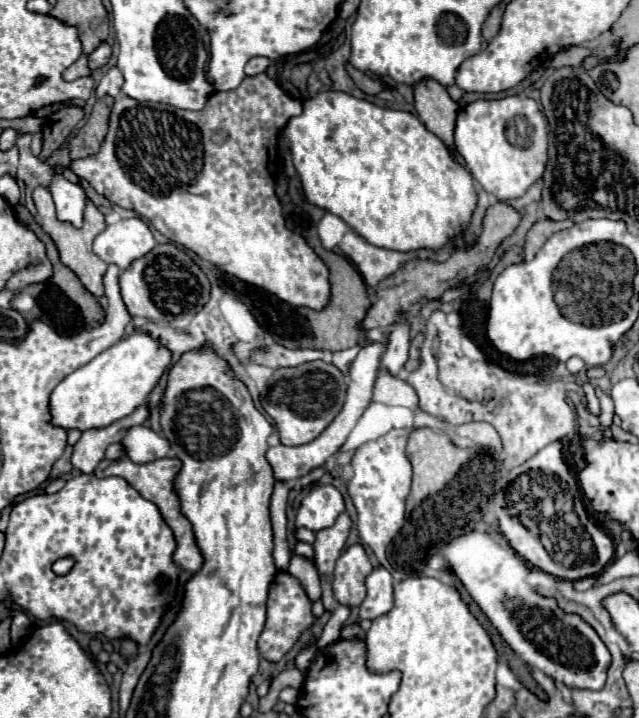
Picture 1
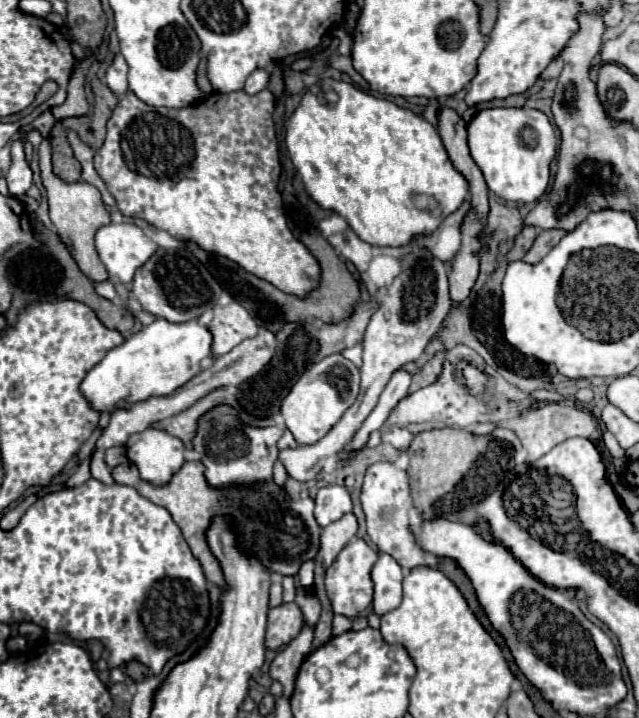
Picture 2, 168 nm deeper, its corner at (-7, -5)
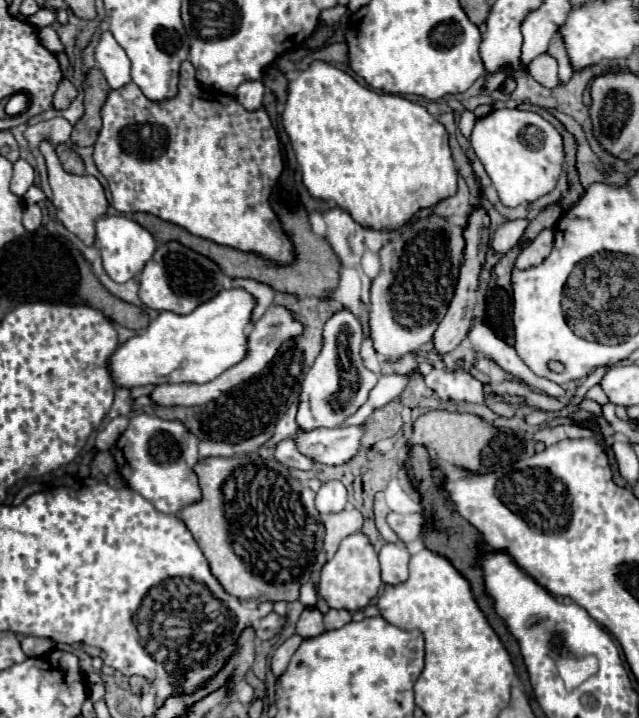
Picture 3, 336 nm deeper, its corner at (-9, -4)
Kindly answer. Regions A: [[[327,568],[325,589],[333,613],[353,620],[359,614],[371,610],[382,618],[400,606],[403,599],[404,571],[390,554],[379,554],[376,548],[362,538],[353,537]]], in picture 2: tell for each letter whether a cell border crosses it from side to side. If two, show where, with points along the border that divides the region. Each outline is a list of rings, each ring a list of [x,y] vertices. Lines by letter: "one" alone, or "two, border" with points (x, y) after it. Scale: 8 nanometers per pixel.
A: two, border (379, 554), (370, 571), (373, 588), (370, 609)

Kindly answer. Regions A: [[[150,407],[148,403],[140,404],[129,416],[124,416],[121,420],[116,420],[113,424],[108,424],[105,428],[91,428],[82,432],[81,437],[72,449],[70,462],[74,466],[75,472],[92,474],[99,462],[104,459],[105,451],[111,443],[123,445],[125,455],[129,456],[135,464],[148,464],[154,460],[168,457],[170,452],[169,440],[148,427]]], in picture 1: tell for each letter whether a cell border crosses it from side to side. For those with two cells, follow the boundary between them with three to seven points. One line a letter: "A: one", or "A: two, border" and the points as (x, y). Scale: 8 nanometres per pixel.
A: two, border (146, 424), (133, 425), (122, 437), (120, 443)

